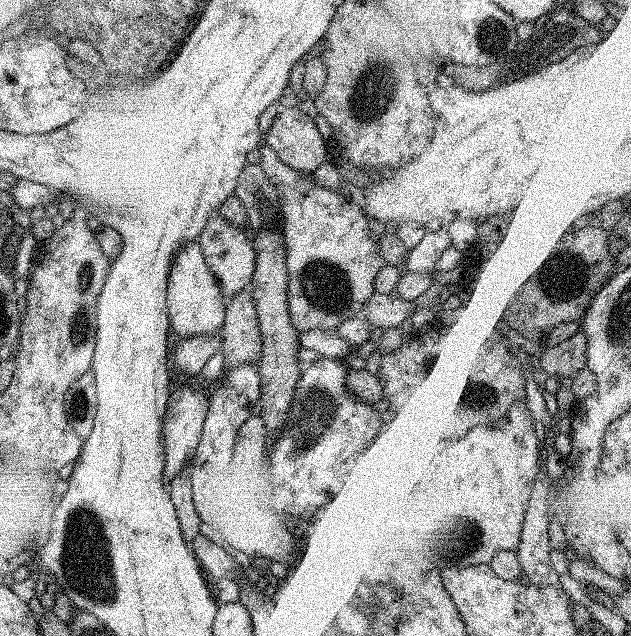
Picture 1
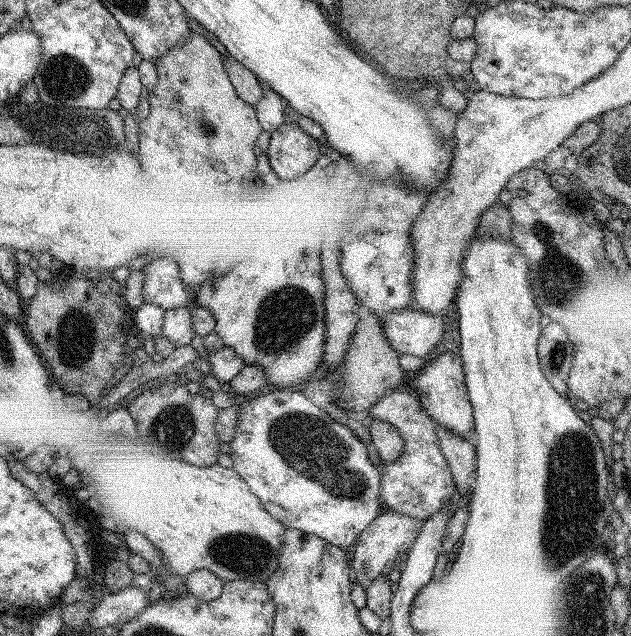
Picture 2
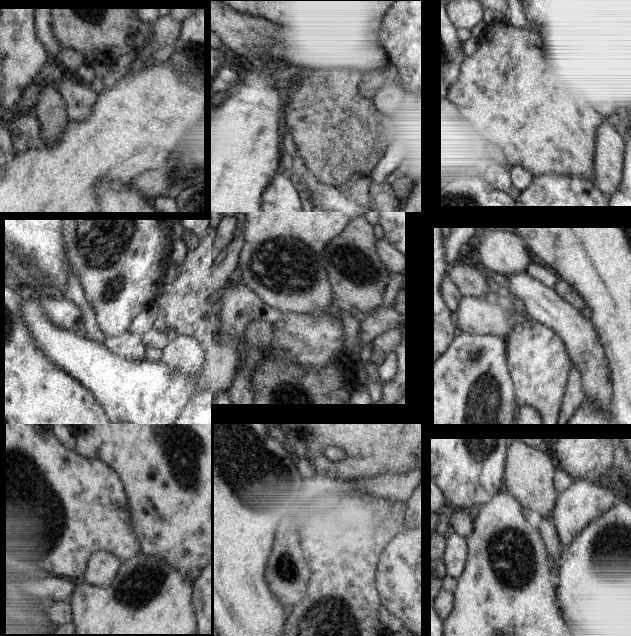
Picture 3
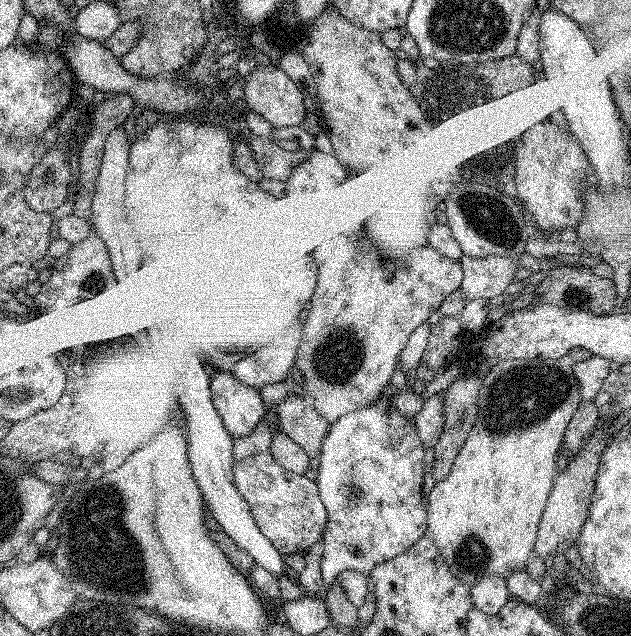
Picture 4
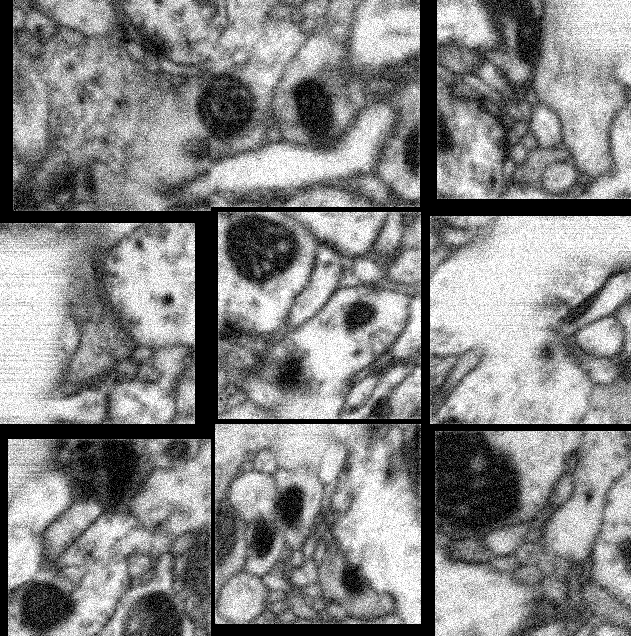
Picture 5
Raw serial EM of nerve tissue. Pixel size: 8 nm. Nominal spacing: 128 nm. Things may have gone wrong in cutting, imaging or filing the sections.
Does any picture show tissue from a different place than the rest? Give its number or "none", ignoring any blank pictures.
none

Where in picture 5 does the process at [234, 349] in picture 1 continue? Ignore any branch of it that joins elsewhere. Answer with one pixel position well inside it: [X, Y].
[412, 266]

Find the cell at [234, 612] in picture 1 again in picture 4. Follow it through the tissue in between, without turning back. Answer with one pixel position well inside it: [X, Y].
[311, 615]

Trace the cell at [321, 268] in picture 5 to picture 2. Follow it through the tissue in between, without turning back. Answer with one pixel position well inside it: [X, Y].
[411, 332]

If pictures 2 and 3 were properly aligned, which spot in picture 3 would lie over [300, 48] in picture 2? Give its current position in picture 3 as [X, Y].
[248, 139]

